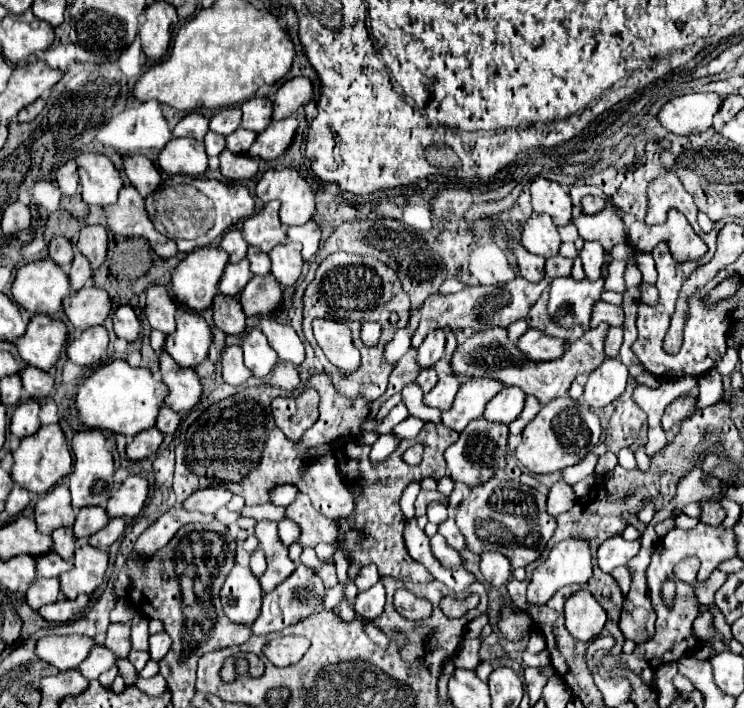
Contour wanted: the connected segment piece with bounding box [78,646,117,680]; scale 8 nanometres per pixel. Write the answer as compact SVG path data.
M96 646L96 648L92 648L88 658L78 668L88 680L98 679L102 672L115 665L116 658L106 646Z

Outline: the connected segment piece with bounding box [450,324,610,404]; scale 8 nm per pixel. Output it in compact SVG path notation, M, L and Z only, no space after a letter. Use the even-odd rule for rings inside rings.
M600 324L598 328L592 328L584 332L582 336L572 343L564 358L548 360L548 362L534 362L526 360L524 352L516 348L516 340L508 338L506 328L488 328L488 332L472 332L466 336L462 344L456 346L456 352L450 360L452 374L458 376L462 382L470 378L484 378L490 376L494 380L502 380L506 386L518 386L526 394L532 394L538 398L540 404L548 404L554 398L560 398L568 392L570 384L578 374L590 374L604 362L604 340L608 334L608 324Z

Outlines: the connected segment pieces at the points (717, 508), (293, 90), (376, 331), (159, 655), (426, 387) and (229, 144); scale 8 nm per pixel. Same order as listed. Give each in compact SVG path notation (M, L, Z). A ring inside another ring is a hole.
M702 500L700 502L700 508L702 508L700 522L704 522L704 524L720 526L724 522L724 518L726 518L726 510L716 500Z
M304 76L298 78L290 78L286 80L274 98L274 120L284 120L288 116L294 116L296 110L300 106L304 106L308 100L312 100L314 90L312 90L312 82Z
M364 322L361 326L361 340L366 346L376 346L382 334L382 326L378 322Z
M164 632L150 636L150 656L152 656L152 660L156 660L156 662L162 660L168 654L170 646L172 646L172 638Z
M424 368L422 372L420 372L420 376L418 376L418 386L424 390L424 392L430 392L434 386L436 386L436 370L434 368Z
M238 128L230 136L226 136L226 148L230 152L234 152L234 154L246 154L254 140L256 140L256 134L254 132L244 130L244 128Z

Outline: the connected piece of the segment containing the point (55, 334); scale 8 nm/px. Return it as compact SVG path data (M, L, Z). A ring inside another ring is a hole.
M36 314L26 326L26 334L16 340L20 358L26 364L36 366L44 372L48 372L58 362L58 356L64 350L64 346L66 346L64 322L44 314Z

